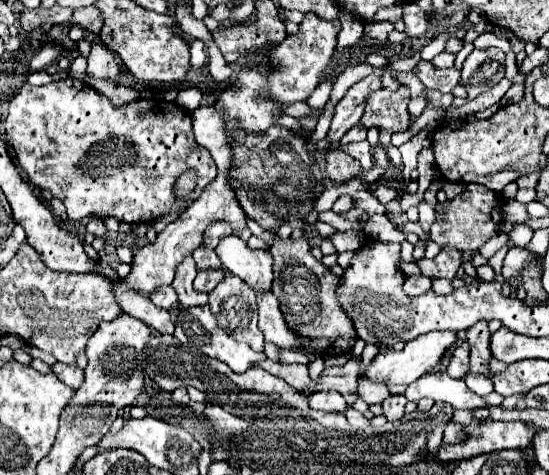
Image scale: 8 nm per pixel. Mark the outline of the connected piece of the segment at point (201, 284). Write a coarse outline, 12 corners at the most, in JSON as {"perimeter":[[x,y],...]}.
{"perimeter":[[198,270],[196,292],[212,292],[222,270]]}

